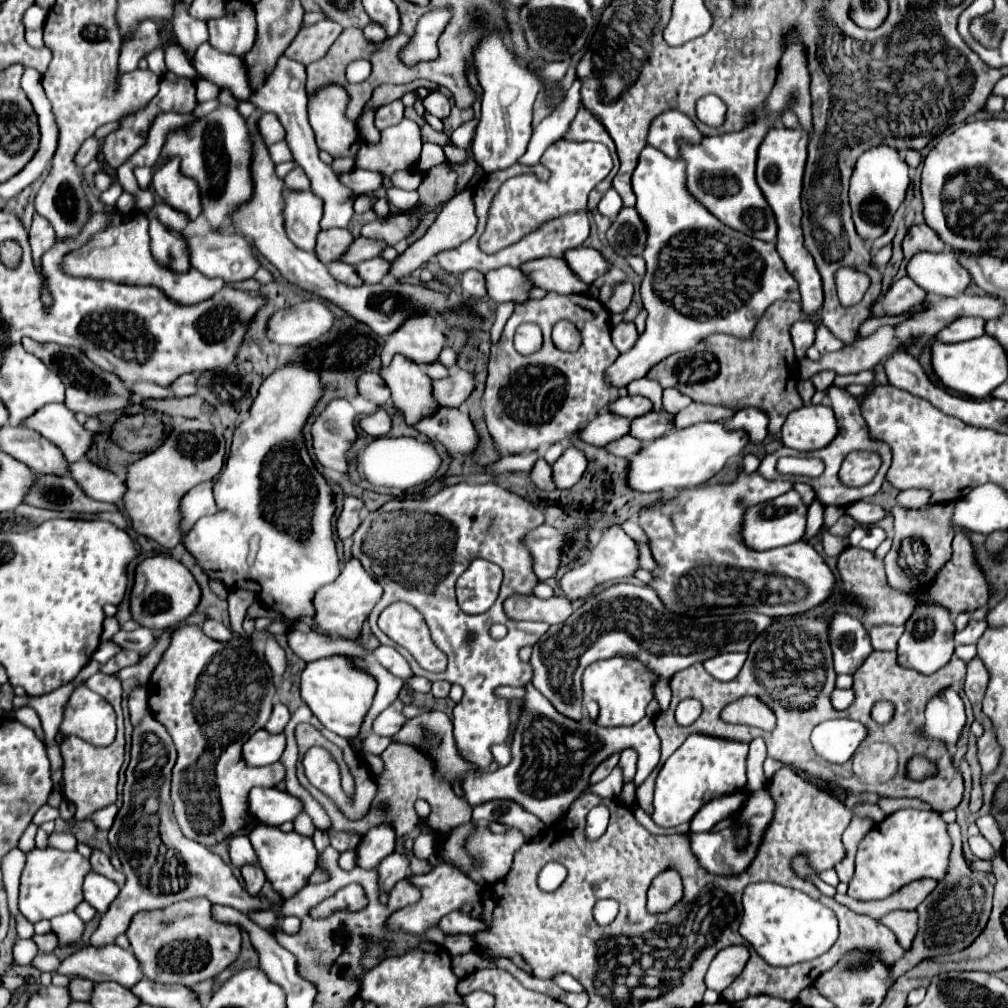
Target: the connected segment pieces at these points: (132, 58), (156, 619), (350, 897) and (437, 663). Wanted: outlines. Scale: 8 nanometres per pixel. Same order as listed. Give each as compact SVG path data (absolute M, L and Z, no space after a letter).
M146 19L146 21L140 23L140 27L132 35L132 39L126 41L124 47L122 47L118 69L116 69L118 77L122 77L124 73L134 71L138 67L138 61L142 57L146 57L146 53L150 53L156 47L162 47L162 41L160 41L160 25L156 25L154 21Z
M154 555L146 557L136 565L134 585L130 591L130 615L140 627L148 629L168 629L182 619L186 619L200 601L200 587L192 573L176 559Z
M352 883L352 885L342 887L334 897L330 897L324 903L312 908L310 915L313 919L326 918L335 911L364 909L366 903L368 901L366 901L366 895L364 895L362 887L358 883Z
M400 601L388 605L378 619L378 627L394 643L408 649L418 665L422 665L422 669L428 669L432 673L440 673L446 669L446 655L432 641L422 613L412 605Z

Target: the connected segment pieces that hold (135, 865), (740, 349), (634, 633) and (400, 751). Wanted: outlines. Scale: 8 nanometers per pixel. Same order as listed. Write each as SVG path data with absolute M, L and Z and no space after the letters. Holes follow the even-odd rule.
M146 715L132 733L132 759L126 769L126 787L124 787L124 809L118 811L114 825L108 833L110 845L118 853L122 861L122 873L126 875L126 883L120 887L120 895L108 911L102 915L98 929L90 937L94 945L114 943L116 935L124 933L130 925L134 913L142 909L158 909L170 903L192 899L192 897L206 897L212 903L228 905L242 913L252 913L262 907L260 897L252 897L240 881L234 877L232 869L204 845L188 839L182 835L170 801L170 771L176 761L174 743L164 725L160 725L152 715ZM152 865L174 865L172 869L164 869L162 875Z
M776 301L776 305L768 307L768 313L764 313L764 317L760 319L760 325L756 325L756 329L754 329L754 333L748 341L734 341L734 337L714 333L712 337L708 337L706 341L702 341L700 345L696 345L690 351L666 357L664 361L654 365L648 371L646 377L656 379L662 387L674 387L674 389L678 389L680 393L688 395L692 401L698 401L698 403L720 405L720 407L726 407L726 409L732 409L732 411L758 407L760 411L764 411L768 415L768 435L776 437L782 429L782 423L786 421L786 415L804 405L800 395L798 395L798 389L796 389L798 379L800 379L798 367L788 363L788 359L786 359L786 357L794 357L790 329L800 319L802 319L800 303Z
M614 583L592 595L564 623L556 625L540 637L530 657L530 667L534 671L532 683L556 707L558 713L578 721L582 719L580 677L586 665L598 659L608 659L612 655L636 657L660 675L656 699L660 703L660 713L666 713L670 705L670 687L666 683L668 677L680 669L690 667L692 663L706 661L720 653L748 651L748 645L754 641L754 637L772 625L772 621L772 617L760 613L710 615L698 619L678 617L660 605L660 599L648 585Z
M390 745L384 753L382 753L382 763L384 769L382 773L376 777L376 797L370 805L370 811L366 813L364 819L360 821L350 821L346 817L340 815L340 811L336 809L336 805L326 799L326 797L316 797L316 801L326 809L330 821L332 821L332 829L336 831L344 831L344 833L356 833L360 837L364 837L372 827L388 823L394 827L396 831L396 839L402 839L406 833L410 833L416 827L416 809L414 803L418 799L426 799L431 806L431 813L427 818L428 824L433 831L438 831L440 835L444 835L446 831L454 829L456 825L464 825L468 821L472 821L472 807L468 805L468 801L464 801L462 797L458 797L450 785L444 785L442 781L436 781L432 777L432 761L428 761L424 757L424 753L416 753L416 749L412 749L410 745ZM380 803L388 803L388 813L380 813L378 805Z

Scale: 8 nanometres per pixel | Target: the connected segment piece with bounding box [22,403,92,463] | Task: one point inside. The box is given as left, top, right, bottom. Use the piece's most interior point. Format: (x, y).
(53, 421)

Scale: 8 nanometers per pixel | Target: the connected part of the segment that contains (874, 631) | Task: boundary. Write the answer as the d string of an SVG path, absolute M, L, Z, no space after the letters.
M880 625L880 627L870 627L870 643L878 651L894 651L896 643L902 635L904 627L894 627L894 625Z

